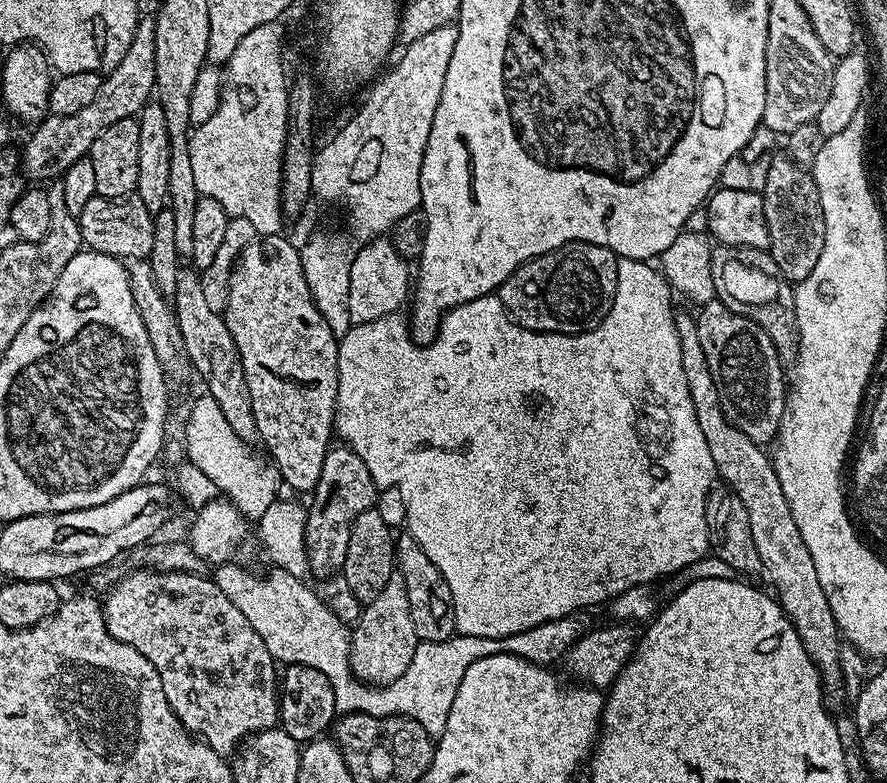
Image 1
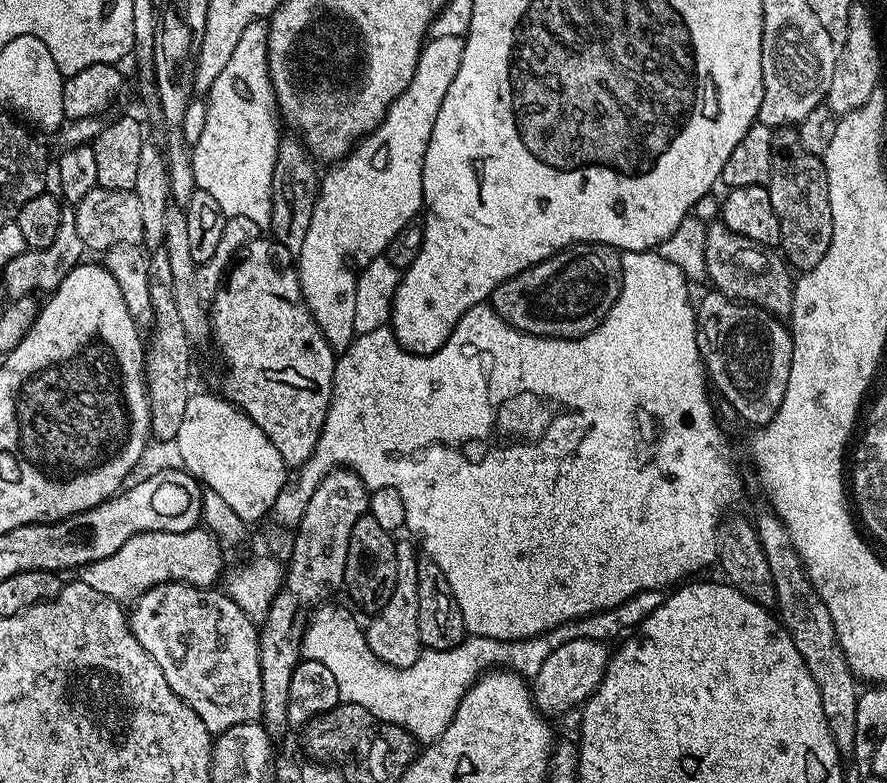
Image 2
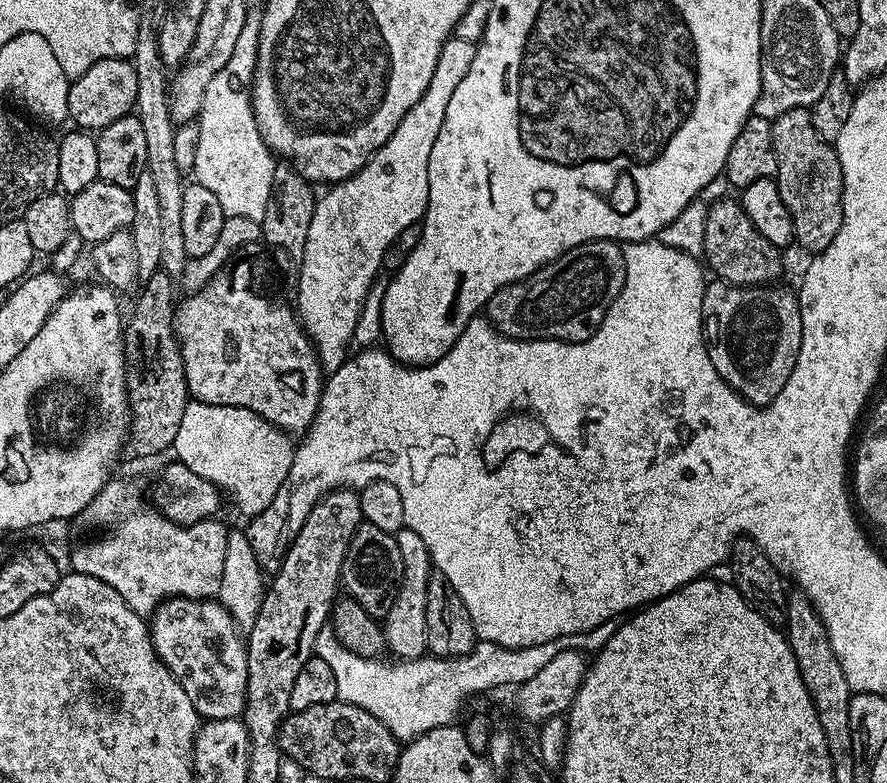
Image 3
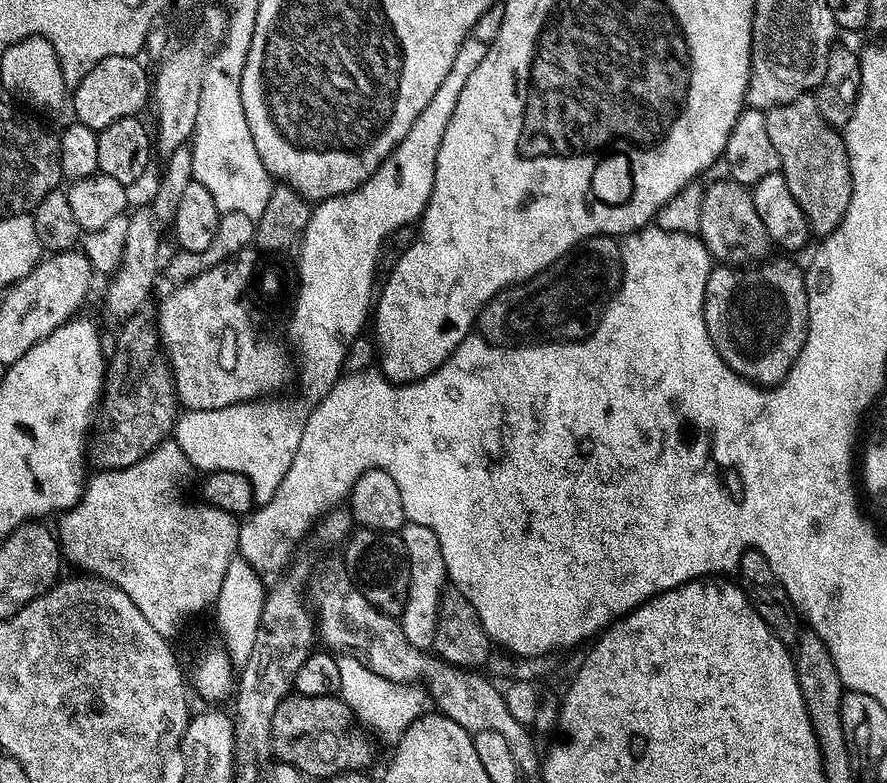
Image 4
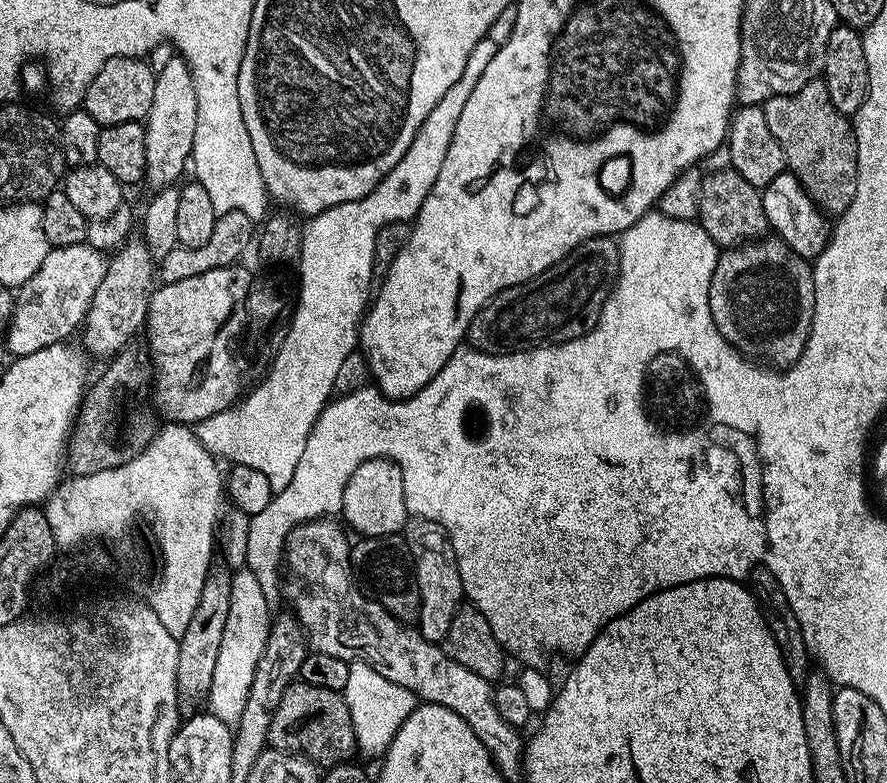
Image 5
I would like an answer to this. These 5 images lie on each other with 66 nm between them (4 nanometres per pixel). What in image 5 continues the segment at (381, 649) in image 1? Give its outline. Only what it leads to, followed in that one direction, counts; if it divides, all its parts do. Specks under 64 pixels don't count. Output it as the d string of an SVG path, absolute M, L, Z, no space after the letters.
M419 518L409 519L404 525L402 539L408 545L408 553L412 555L412 568L416 571L416 585L420 595L419 634L432 644L440 644L448 637L450 622L454 618L456 609L461 607L465 599L452 543L443 528L434 522Z

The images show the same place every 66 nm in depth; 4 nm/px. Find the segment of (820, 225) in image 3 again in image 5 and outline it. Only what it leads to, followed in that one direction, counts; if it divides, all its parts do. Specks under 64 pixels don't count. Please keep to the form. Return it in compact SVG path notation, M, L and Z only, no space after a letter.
M823 79L812 80L789 96L770 98L762 107L770 134L782 146L787 171L794 173L821 212L843 214L858 190L856 129L849 117L834 110Z

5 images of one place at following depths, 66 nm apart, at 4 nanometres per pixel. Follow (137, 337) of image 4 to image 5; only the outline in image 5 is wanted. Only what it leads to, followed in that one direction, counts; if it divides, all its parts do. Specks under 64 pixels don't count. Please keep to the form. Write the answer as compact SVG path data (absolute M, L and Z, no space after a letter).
M129 346L117 356L111 357L105 363L108 365L105 366L104 373L97 380L95 377L85 391L66 449L66 466L71 475L96 474L124 465L156 435L157 417L151 407L148 409L140 401L140 391L144 384L153 383L154 373L147 351L143 347L136 347Z

